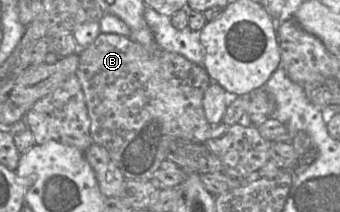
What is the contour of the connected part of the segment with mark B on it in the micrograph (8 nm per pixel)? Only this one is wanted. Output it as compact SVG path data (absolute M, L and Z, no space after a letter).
M100 33L95 41L83 49L78 49L79 63L76 72L81 83L88 114L91 120L90 132L93 141L108 150L111 157L119 167L125 180L152 181L156 171L160 168L164 159L168 142L173 142L178 138L189 139L194 142L205 142L210 137L210 128L212 125L207 121L203 108L203 98L205 91L211 83L207 70L204 65L192 63L184 56L166 51L162 48L157 50L147 50L140 43L130 37L113 33Z

